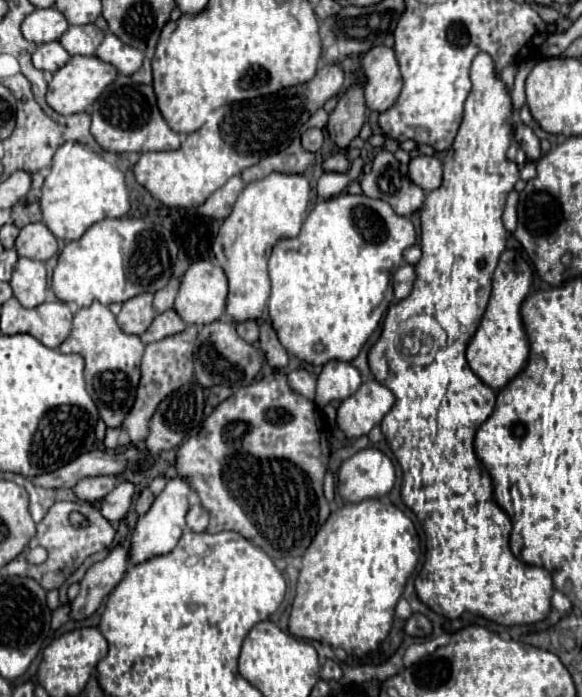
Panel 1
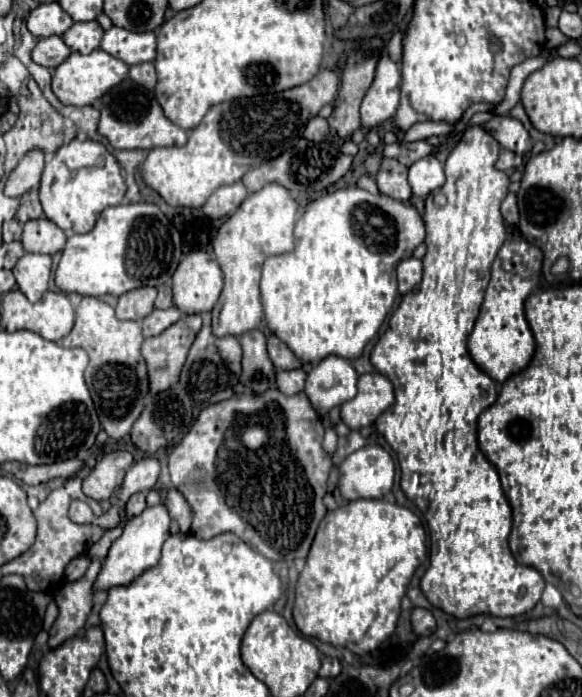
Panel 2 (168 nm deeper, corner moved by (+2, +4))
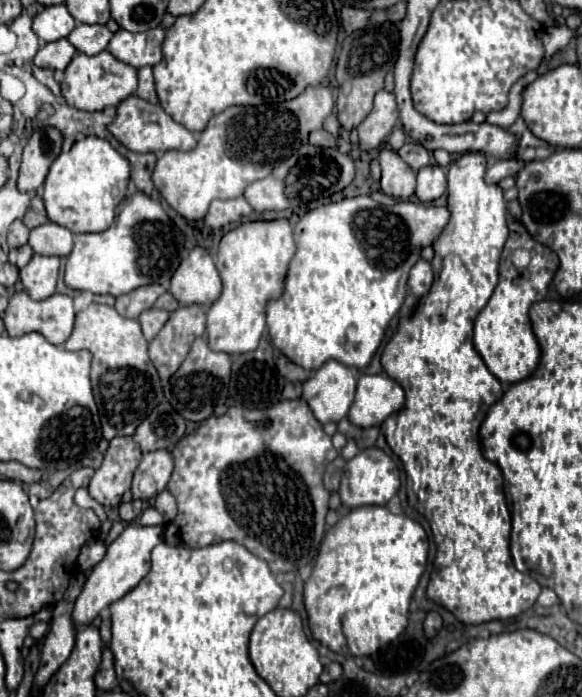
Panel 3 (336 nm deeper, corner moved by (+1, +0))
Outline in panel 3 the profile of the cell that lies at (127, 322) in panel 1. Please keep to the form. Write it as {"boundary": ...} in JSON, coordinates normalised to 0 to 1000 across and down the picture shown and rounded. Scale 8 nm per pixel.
{"boundary":[[[251,409],[251,412],[237,412],[216,423],[199,426],[199,446],[216,455],[216,458],[237,458],[244,446],[261,443],[268,429],[282,420],[278,409]]]}

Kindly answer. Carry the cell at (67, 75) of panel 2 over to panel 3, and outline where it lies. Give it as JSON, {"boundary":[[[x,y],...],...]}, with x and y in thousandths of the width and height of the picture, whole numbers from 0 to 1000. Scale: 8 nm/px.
{"boundary":[[[175,73],[158,82],[131,76],[110,102],[110,116],[103,119],[113,148],[137,159],[175,159],[186,151],[199,154],[210,142],[216,142],[234,131],[234,122],[237,122],[234,96],[203,88],[186,73]]]}

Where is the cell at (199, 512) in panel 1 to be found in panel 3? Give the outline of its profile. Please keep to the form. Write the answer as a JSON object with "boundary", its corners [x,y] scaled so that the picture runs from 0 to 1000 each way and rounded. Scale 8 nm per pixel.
{"boundary":[[[282,702],[282,704],[271,707],[265,727],[268,727],[268,733],[282,742],[282,750],[292,750],[296,745],[302,745],[302,733],[306,733],[302,716],[296,713],[296,707],[292,707],[289,702]]]}

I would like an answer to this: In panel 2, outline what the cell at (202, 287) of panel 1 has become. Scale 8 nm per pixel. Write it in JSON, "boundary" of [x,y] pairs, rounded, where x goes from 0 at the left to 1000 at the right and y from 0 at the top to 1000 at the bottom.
{"boundary":[[[328,360],[314,369],[297,395],[297,432],[318,449],[363,446],[383,415],[383,392],[352,360]]]}

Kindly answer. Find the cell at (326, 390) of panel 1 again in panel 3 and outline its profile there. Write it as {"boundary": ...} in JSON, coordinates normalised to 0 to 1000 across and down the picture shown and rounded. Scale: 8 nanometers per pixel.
{"boundary":[[[564,518],[529,547],[522,547],[522,572],[550,607],[581,607],[595,598],[612,567],[612,541],[601,527]]]}

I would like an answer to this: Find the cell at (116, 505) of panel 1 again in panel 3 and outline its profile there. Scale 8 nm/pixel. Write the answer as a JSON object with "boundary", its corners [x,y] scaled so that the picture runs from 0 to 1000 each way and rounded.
{"boundary":[[[285,644],[251,650],[230,679],[227,690],[227,713],[230,716],[258,716],[285,702],[292,679],[296,679],[296,653]]]}

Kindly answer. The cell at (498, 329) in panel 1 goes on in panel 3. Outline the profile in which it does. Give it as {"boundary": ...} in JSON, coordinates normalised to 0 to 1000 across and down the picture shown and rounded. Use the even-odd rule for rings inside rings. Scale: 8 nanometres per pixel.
{"boundary":[[[876,314],[876,340],[866,352],[866,363],[859,372],[859,403],[838,432],[838,438],[825,446],[821,458],[814,461],[814,501],[832,515],[838,532],[863,549],[887,549],[911,541],[924,524],[928,498],[918,484],[907,443],[914,435],[935,429],[942,409],[959,386],[959,369],[948,357],[935,354],[931,349],[918,346],[897,320]],[[883,357],[907,357],[914,363],[914,374],[904,386],[887,386],[876,374]]]}

